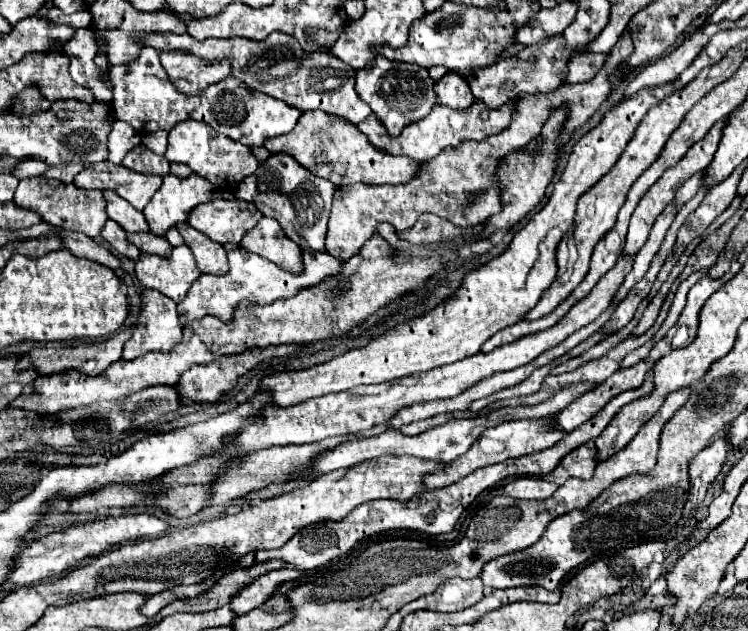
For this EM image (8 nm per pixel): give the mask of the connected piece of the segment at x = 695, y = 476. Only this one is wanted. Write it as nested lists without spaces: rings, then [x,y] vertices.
[[[717,437],[701,453],[697,453],[689,465],[691,487],[707,487],[715,475],[721,473],[721,467],[727,461],[727,451],[731,449],[727,437]]]

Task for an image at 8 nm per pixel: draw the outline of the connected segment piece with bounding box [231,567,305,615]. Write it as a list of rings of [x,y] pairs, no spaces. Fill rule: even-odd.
[[[285,567],[285,569],[279,569],[279,571],[265,573],[263,577],[255,579],[251,585],[247,585],[237,597],[233,597],[231,607],[233,607],[235,613],[243,615],[249,609],[255,609],[255,607],[263,605],[267,599],[271,599],[271,595],[275,593],[275,589],[279,585],[283,585],[287,581],[301,579],[301,577],[305,577],[305,573],[295,569],[295,567]]]

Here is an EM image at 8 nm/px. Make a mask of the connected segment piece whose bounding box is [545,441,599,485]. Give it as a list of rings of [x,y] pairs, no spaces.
[[[587,441],[585,445],[577,447],[575,451],[571,451],[569,455],[565,455],[561,459],[561,463],[557,465],[555,471],[551,471],[545,479],[557,485],[563,485],[563,481],[567,481],[569,477],[575,479],[591,479],[595,473],[595,465],[597,465],[597,447],[595,441]]]

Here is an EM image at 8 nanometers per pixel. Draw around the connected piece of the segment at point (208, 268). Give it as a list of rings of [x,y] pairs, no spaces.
[[[179,223],[177,231],[181,233],[183,241],[193,251],[197,267],[201,269],[201,273],[211,273],[211,275],[227,273],[227,269],[229,269],[227,253],[219,243],[215,243],[209,237],[205,237],[203,233],[195,231],[189,223]]]

